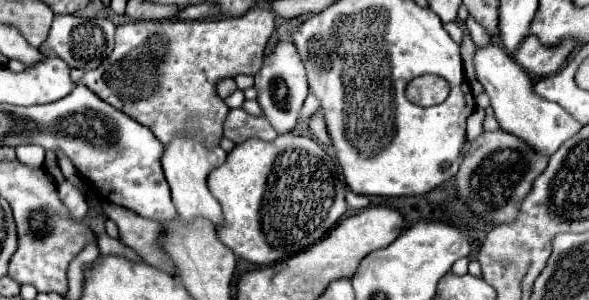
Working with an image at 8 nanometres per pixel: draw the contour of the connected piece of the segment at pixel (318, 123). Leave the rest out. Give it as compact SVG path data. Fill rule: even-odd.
M316 112L316 114L310 118L310 130L312 130L312 134L316 136L316 140L320 140L324 146L330 146L330 136L328 136L328 132L326 132L322 112Z

